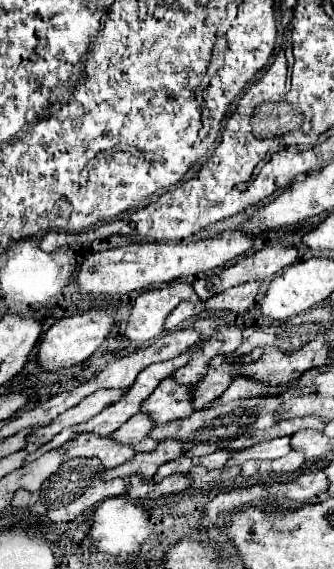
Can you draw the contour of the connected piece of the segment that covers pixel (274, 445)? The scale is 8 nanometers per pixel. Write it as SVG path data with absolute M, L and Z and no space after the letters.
M285 436L285 438L275 438L275 440L269 440L269 442L261 442L261 444L255 444L251 448L239 450L239 452L235 452L229 458L229 462L225 464L225 468L241 466L247 460L275 460L275 458L281 458L281 456L285 456L291 450L289 440L291 438Z

